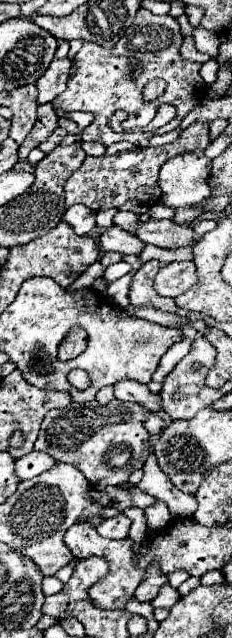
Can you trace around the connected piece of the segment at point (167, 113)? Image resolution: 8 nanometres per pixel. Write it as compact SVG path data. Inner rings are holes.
M161 104L161 106L157 108L157 114L155 114L155 118L151 120L151 124L147 124L147 130L157 130L157 128L165 126L167 122L171 122L173 118L175 118L175 106L171 106L171 104Z

